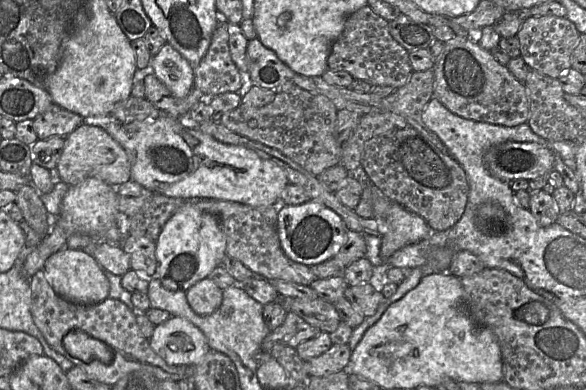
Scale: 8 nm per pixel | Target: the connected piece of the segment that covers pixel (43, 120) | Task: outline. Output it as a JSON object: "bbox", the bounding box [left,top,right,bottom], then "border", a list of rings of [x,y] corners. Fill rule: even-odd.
{"bbox":[33,103,84,140],"border":[[[53,103],[33,121],[38,139],[44,140],[55,135],[66,137],[84,122],[84,118]]]}

